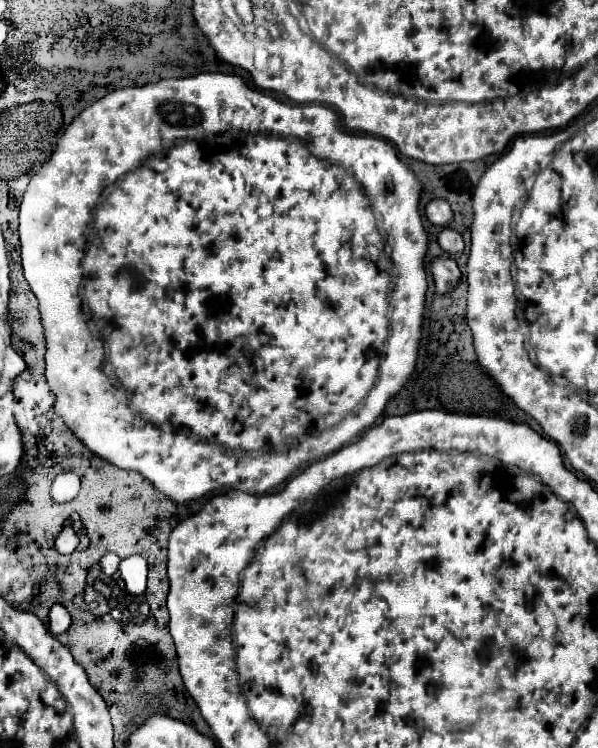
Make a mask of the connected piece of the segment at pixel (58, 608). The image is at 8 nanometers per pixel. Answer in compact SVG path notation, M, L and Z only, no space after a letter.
M55 604L49 612L49 630L53 636L59 636L63 632L67 632L71 626L71 616L69 612L61 606L61 604Z

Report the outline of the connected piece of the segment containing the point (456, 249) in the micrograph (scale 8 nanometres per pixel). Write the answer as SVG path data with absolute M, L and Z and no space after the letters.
M443 228L443 232L439 234L437 242L443 248L443 252L447 252L447 254L461 254L463 248L465 248L461 234L451 230L451 228Z

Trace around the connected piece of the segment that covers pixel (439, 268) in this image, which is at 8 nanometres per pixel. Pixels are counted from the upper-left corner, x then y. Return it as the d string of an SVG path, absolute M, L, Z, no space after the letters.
M449 256L435 258L433 264L431 264L431 274L433 274L433 280L435 280L437 294L447 294L451 284L455 288L459 284L459 280L461 280L461 270L455 264L455 260L449 258Z

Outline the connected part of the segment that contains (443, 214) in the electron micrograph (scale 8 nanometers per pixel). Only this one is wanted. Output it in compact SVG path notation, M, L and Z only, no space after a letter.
M433 200L433 202L429 202L427 208L425 208L425 214L427 214L429 222L435 224L435 226L447 226L453 220L451 206L445 200Z

